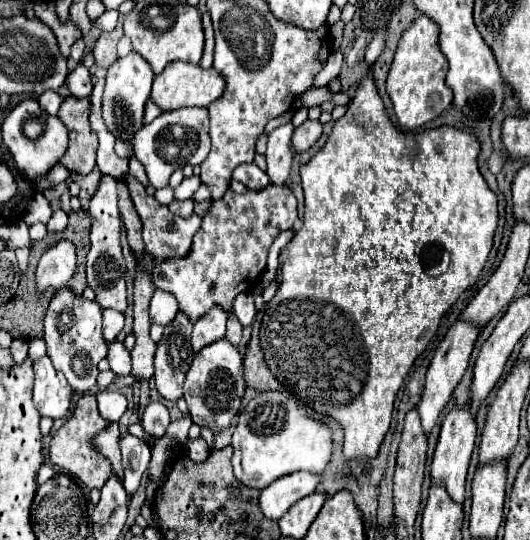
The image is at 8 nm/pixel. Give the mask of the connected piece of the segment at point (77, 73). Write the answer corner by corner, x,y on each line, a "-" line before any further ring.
84,65
74,67
68,73
68,89
74,97
88,97
92,93
92,83
90,83
90,73

